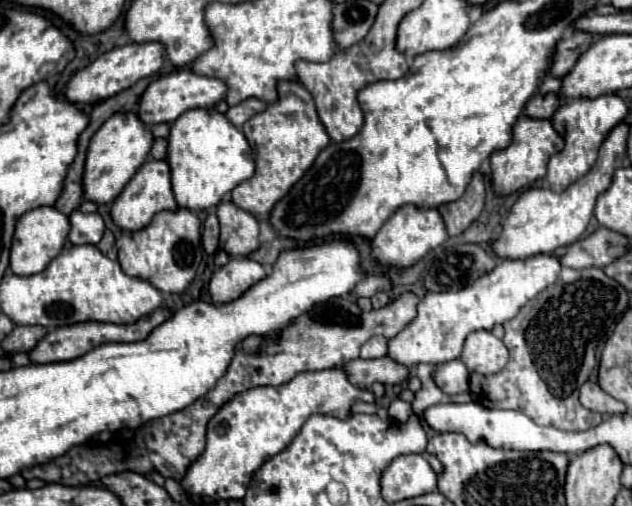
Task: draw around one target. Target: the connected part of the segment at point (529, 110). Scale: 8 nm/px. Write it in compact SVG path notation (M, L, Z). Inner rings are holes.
M559 93L535 95L525 107L525 115L535 117L535 119L551 119L551 115L559 107L559 103L561 103L561 95Z

